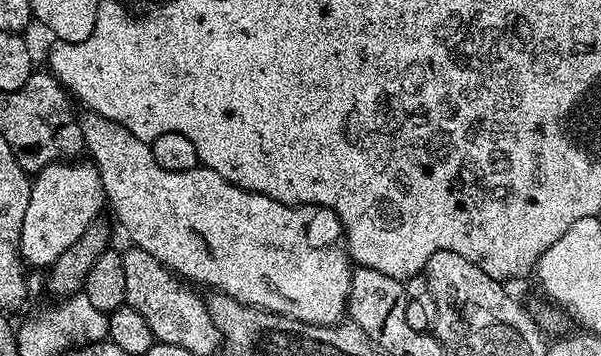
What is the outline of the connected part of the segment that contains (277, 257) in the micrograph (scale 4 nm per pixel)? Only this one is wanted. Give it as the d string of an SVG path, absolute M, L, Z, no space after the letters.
M93 109L87 110L85 113L87 115L83 114L80 119L85 150L88 155L90 151L91 156L89 155L89 158L92 160L94 168L100 173L100 185L102 186L105 202L108 204L109 210L110 207L114 210L114 215L118 218L119 225L126 230L126 235L130 238L129 242L133 246L144 249L144 253L152 253L152 257L156 257L156 261L163 263L164 266L170 268L175 275L183 280L191 281L196 285L204 283L208 287L214 287L210 289L232 297L236 302L243 303L249 307L258 307L261 311L271 311L277 315L311 323L317 327L329 327L343 318L350 297L352 260L348 254L342 223L336 217L334 210L330 207L320 207L312 203L295 203L293 205L281 203L267 195L261 195L255 191L232 185L228 181L224 181L224 177L220 177L220 173L201 165L187 171L160 169L160 165L156 165L156 157L152 157L147 140L128 133L126 127L116 125L116 121L108 121L106 117L99 115Z

